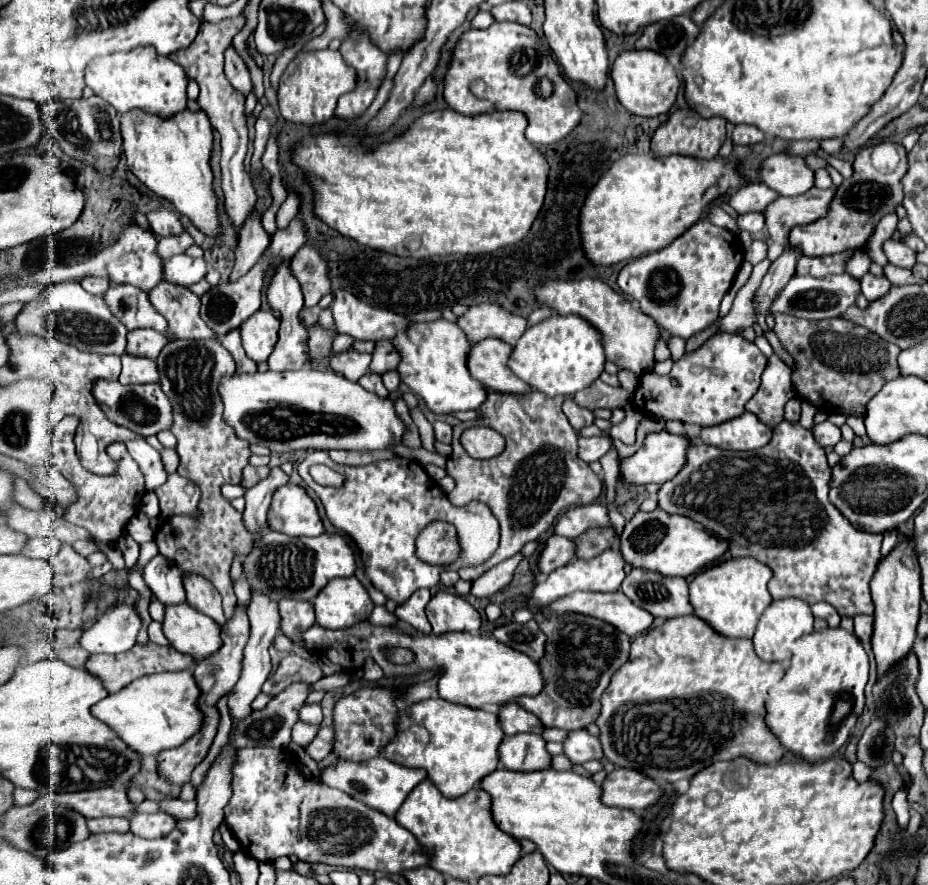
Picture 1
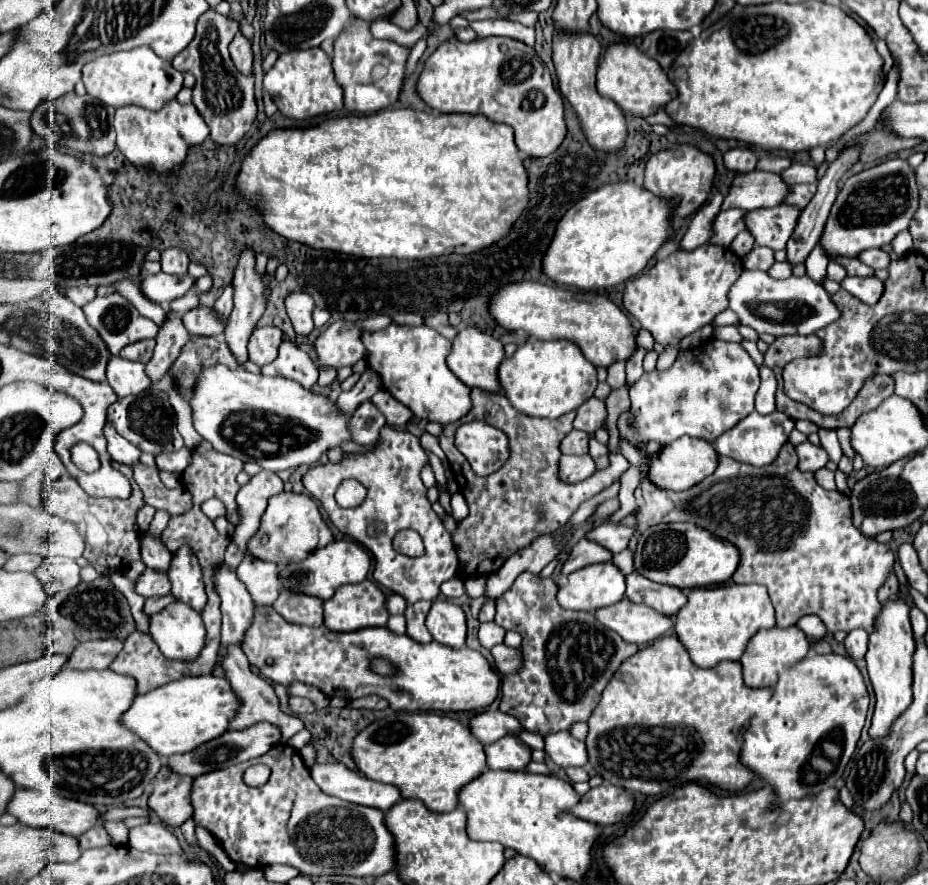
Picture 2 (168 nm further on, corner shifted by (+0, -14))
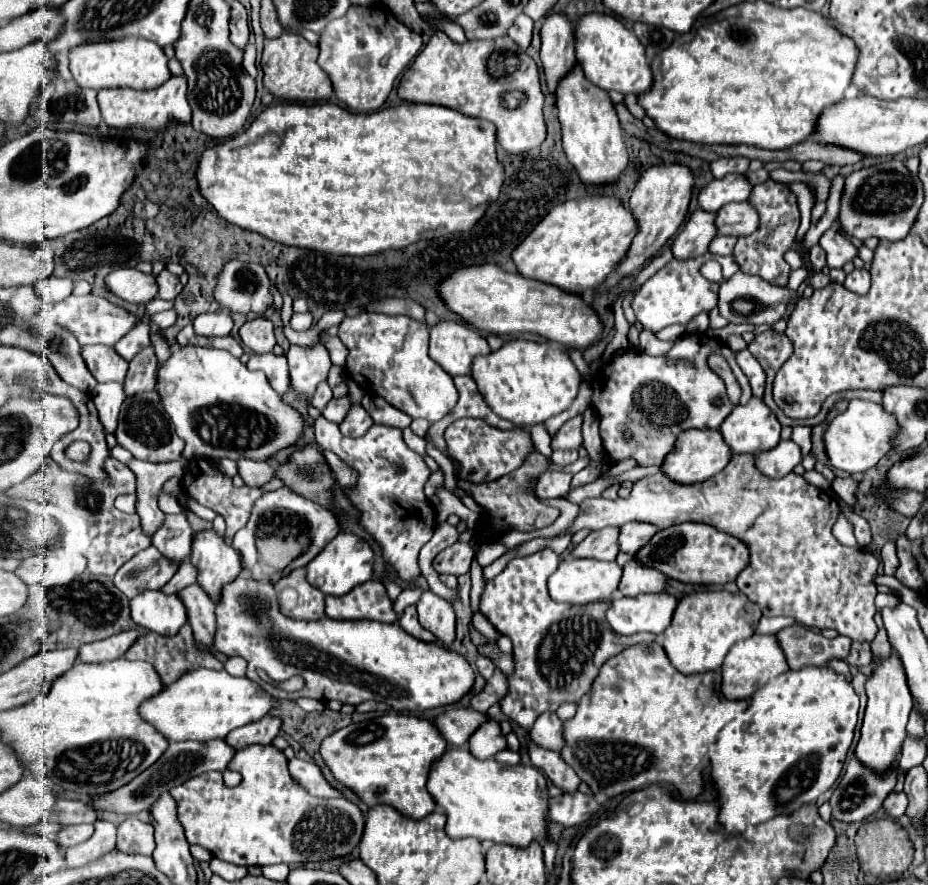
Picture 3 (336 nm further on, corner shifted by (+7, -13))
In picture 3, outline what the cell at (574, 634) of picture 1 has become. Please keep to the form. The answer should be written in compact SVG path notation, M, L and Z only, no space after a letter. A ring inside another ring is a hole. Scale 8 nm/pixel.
M543 549L535 555L511 559L503 573L487 581L481 597L481 613L493 623L493 627L511 637L515 669L507 675L509 691L499 701L501 711L519 727L531 731L541 713L555 713L561 703L579 703L601 665L623 649L657 641L653 633L617 635L605 621L607 603L589 605L561 605L547 593L547 579L555 573L559 555L553 549Z

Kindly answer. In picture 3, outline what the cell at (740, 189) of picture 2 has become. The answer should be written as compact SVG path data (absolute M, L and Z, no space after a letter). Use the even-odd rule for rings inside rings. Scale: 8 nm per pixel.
M731 173L723 179L713 179L699 193L699 207L705 211L719 211L727 203L747 201L753 193L753 183L743 173Z

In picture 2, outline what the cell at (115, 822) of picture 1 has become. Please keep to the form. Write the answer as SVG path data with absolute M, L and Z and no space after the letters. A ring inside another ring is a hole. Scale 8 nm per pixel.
M94 826L92 830L86 830L80 836L80 850L100 848L100 846L108 846L108 844L110 844L110 838L102 826Z

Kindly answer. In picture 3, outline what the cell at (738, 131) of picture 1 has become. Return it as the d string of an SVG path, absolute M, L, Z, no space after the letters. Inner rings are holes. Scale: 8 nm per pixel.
M719 157L711 163L711 171L715 177L723 177L727 173L745 173L749 167L749 159L745 157Z

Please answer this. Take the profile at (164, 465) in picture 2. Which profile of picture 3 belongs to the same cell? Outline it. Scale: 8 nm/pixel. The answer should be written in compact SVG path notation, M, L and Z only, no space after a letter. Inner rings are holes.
M183 455L177 461L167 463L133 459L129 463L129 469L135 473L137 479L137 515L141 517L141 531L147 537L153 537L153 533L161 527L165 519L165 515L157 507L157 493L167 479L187 471L187 459Z

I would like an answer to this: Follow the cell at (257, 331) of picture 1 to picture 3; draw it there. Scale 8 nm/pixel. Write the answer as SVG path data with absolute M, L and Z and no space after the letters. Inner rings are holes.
M257 317L247 321L241 329L239 329L241 341L257 355L263 353L271 353L275 347L275 337L273 337L273 323L269 319Z

